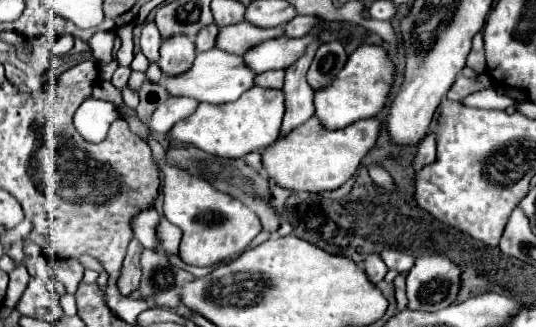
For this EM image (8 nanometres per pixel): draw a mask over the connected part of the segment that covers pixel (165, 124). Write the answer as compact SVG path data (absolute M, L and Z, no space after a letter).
M169 98L165 104L161 104L149 122L151 132L167 134L179 120L185 120L193 110L197 110L199 102L193 102L193 98Z

